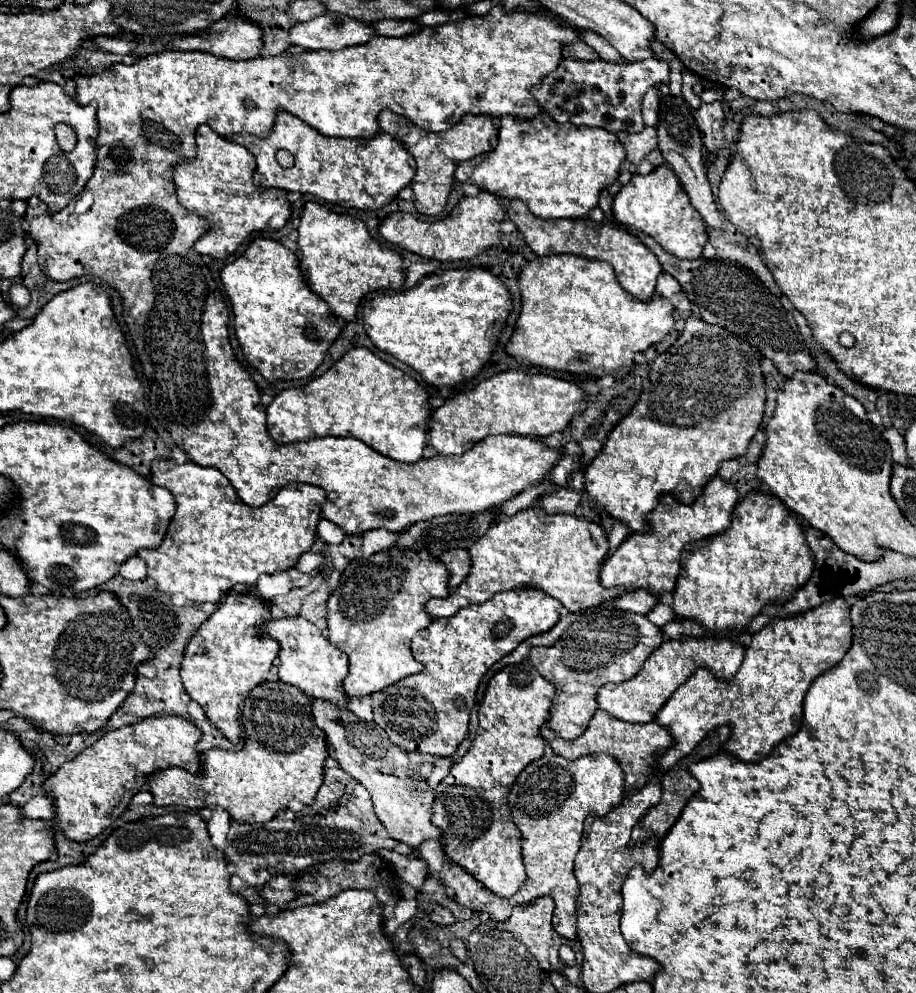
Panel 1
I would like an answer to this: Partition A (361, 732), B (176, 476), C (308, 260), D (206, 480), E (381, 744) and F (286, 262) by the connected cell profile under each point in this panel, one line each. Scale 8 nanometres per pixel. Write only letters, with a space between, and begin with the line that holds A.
A E
B D
C
F

